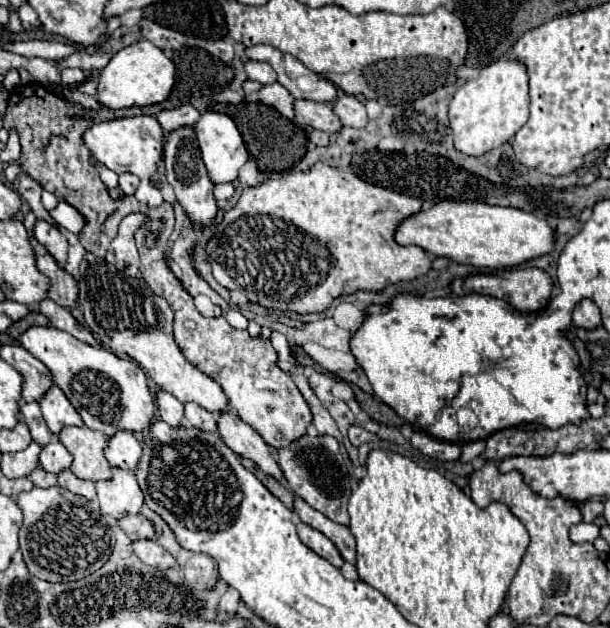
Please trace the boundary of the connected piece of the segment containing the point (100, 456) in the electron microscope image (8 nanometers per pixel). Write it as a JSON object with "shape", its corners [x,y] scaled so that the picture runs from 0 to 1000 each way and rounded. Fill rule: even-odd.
{"shape":[[[107,680],[97,693],[97,702],[120,725],[116,750],[139,766],[179,766],[182,740],[172,731],[175,696],[146,680]]]}

